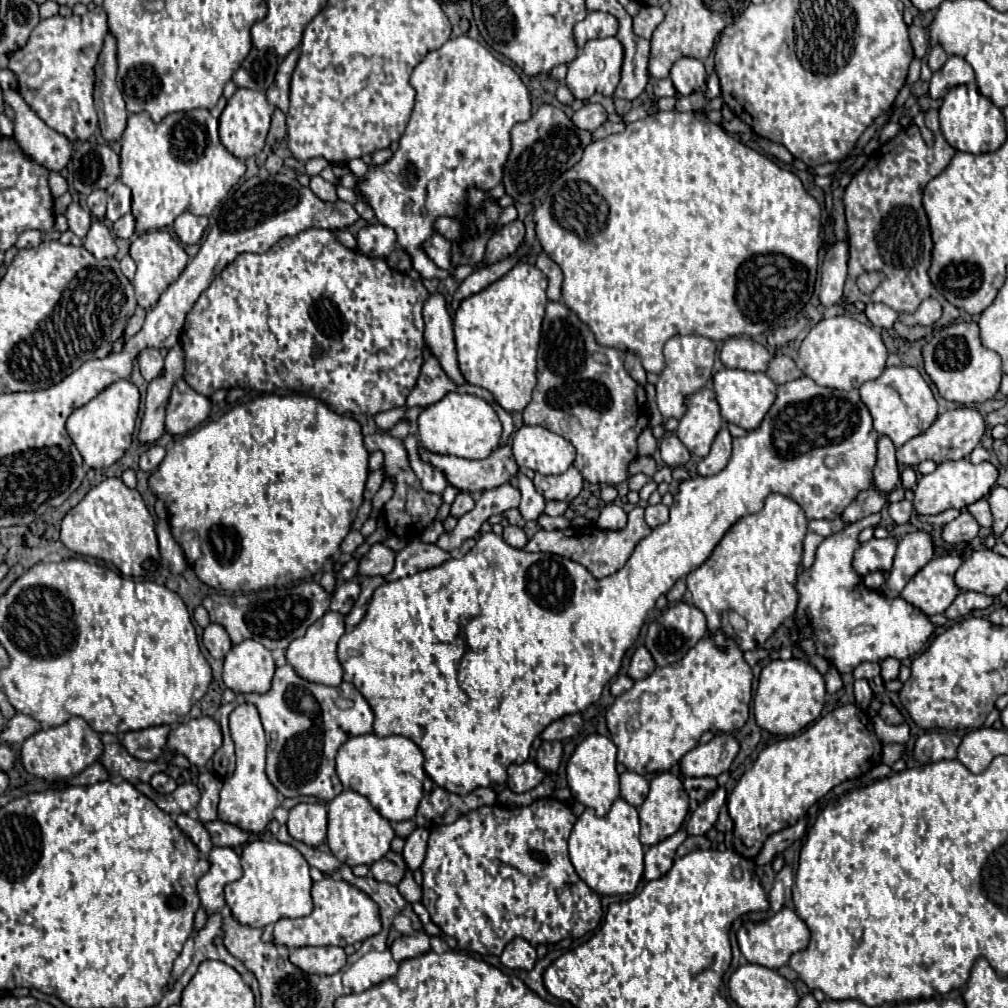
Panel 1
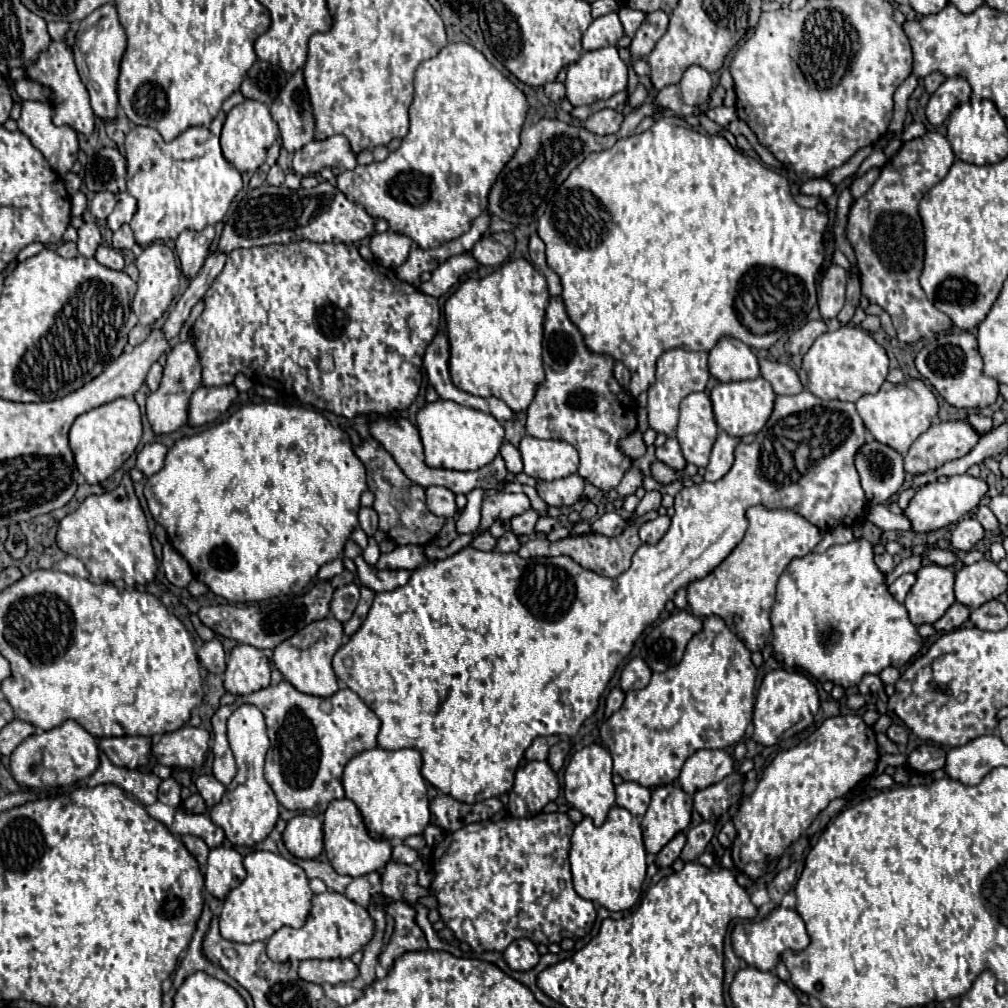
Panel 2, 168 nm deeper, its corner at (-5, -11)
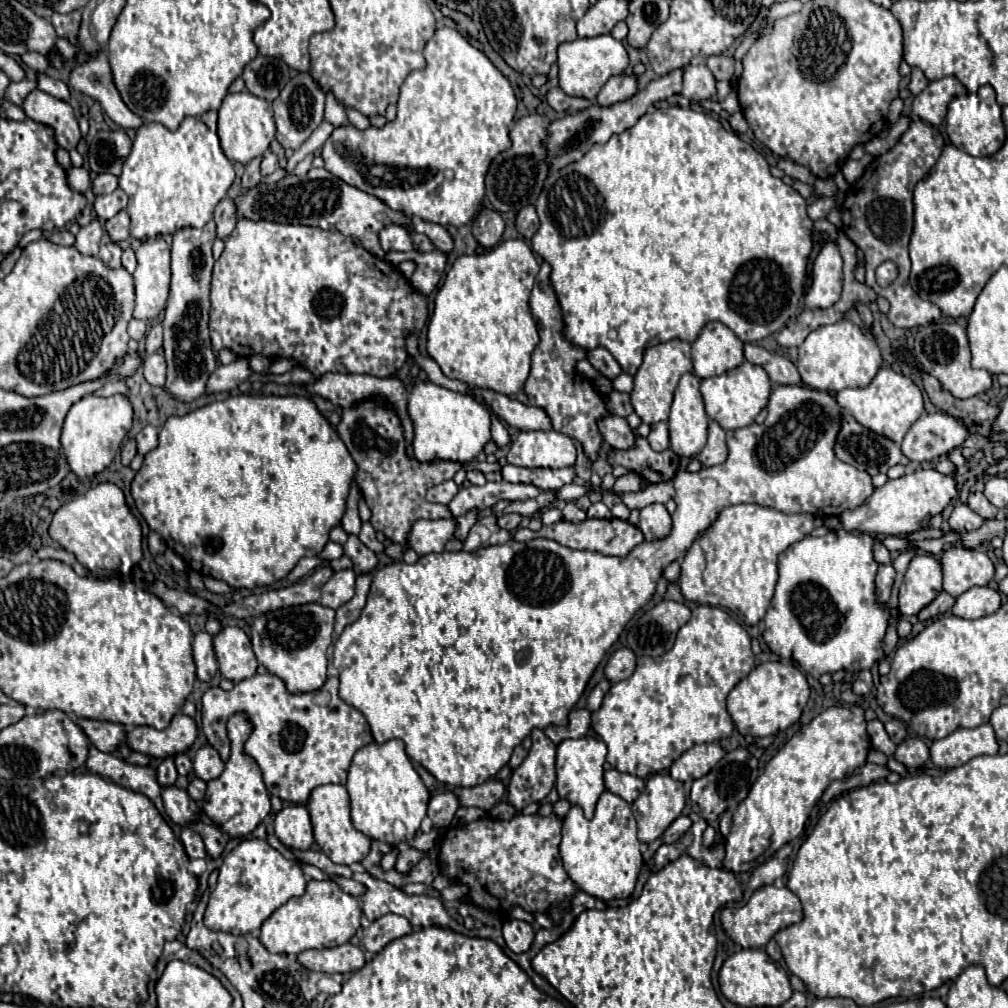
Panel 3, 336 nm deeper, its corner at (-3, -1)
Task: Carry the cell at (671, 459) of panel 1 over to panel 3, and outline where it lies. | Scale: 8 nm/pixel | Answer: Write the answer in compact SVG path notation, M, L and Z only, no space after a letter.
M666 422L652 424L650 426L650 434L648 434L646 440L650 442L652 450L656 450L656 452L670 448L670 442L668 442L668 424Z

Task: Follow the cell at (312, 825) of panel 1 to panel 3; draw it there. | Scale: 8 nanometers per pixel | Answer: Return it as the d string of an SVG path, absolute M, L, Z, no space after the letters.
M294 804L282 808L274 820L274 834L288 848L308 850L314 842L314 834L306 806Z

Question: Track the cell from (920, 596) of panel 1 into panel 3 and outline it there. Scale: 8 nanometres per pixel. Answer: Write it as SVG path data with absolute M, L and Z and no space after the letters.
M916 554L904 574L898 592L898 610L902 616L918 614L942 590L942 566L930 554Z

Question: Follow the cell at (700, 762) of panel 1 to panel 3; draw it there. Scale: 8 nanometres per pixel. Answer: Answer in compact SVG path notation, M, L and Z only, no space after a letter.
M696 744L678 756L670 766L670 776L678 782L692 782L702 778L716 766L716 762L724 756L724 750L718 744Z

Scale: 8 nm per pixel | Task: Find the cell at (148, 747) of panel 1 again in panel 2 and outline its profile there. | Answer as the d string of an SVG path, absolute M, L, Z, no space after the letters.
M144 736L104 738L100 740L100 746L116 766L124 766L130 770L136 770L138 766L146 766L152 752L152 740Z

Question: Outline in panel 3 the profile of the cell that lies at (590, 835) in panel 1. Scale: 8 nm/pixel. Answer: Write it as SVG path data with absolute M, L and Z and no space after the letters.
M606 790L598 798L592 820L586 820L582 810L572 806L566 814L566 820L562 820L560 858L564 870L582 892L602 900L628 898L644 866L640 842L636 838L636 818L628 802Z

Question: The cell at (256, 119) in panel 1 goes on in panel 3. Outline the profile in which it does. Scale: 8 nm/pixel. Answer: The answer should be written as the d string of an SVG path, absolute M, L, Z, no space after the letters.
M246 90L224 96L222 106L218 110L218 136L228 160L248 164L252 158L258 158L268 150L270 142L274 140L274 134L276 134L276 124L272 118L270 104L264 102L264 98L256 98Z

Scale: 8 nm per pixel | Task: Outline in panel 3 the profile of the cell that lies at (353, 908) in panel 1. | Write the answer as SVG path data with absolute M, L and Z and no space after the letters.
M310 880L306 892L300 898L292 898L282 904L270 918L264 920L258 940L268 952L276 954L300 954L310 948L332 948L346 944L356 930L362 926L362 908L360 900L352 894L346 894L332 880Z

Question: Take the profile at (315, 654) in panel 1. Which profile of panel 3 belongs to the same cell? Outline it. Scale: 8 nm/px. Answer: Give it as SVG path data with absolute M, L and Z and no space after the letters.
M312 602L256 616L250 626L250 642L256 660L270 674L282 678L290 694L302 694L314 692L326 682L326 650L332 642L332 630L334 610Z

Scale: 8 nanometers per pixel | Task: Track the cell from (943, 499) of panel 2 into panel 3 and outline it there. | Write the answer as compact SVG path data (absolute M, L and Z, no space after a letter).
M934 468L916 470L912 474L904 474L896 480L888 480L884 486L874 488L872 496L858 506L856 510L844 510L840 514L840 522L848 532L868 532L868 534L886 534L886 536L908 536L918 532L928 520L942 512L950 500L956 496L956 482L952 476L944 476Z

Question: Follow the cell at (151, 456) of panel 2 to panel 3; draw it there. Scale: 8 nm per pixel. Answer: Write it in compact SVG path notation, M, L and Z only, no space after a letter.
M144 426L138 434L136 434L136 442L138 442L138 454L148 454L148 450L152 450L152 446L156 446L156 434L158 430L154 426Z

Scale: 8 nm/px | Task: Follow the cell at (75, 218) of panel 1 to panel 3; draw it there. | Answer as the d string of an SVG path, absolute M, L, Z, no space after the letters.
M98 220L90 222L88 226L82 226L80 232L76 234L76 248L86 254L86 256L98 256L98 246L100 246L100 240L102 240L102 226Z

